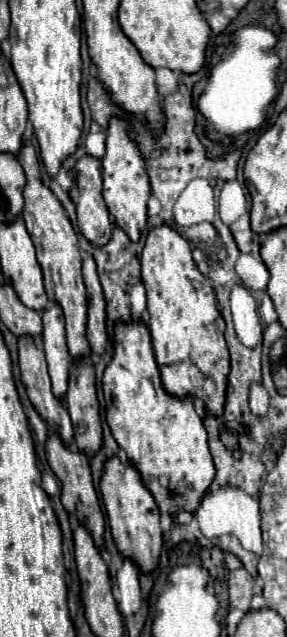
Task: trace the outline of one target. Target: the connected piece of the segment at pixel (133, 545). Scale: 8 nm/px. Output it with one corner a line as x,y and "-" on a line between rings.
111,456
105,462
99,488
101,488
103,504
107,510
111,534
113,534
113,540
115,540
119,552
123,556
129,554
129,558
133,558
133,562
137,562
137,566
143,572
151,572
157,566
159,552
163,546
163,532
159,526
161,512
157,508
151,492
145,488
139,470
129,462
123,464
119,460
119,456

